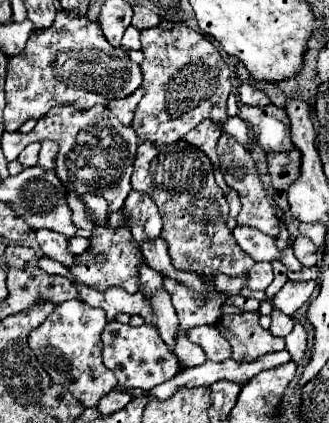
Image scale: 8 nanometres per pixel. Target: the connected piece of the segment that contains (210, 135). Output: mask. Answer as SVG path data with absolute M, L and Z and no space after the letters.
M202 121L202 125L198 125L196 129L192 129L190 133L186 133L186 141L194 147L198 147L200 151L204 151L212 165L214 165L214 176L219 187L223 190L224 194L227 194L229 187L222 179L222 173L220 173L220 161L218 161L218 155L216 155L216 143L218 143L218 137L222 135L222 129L214 123L214 121Z

